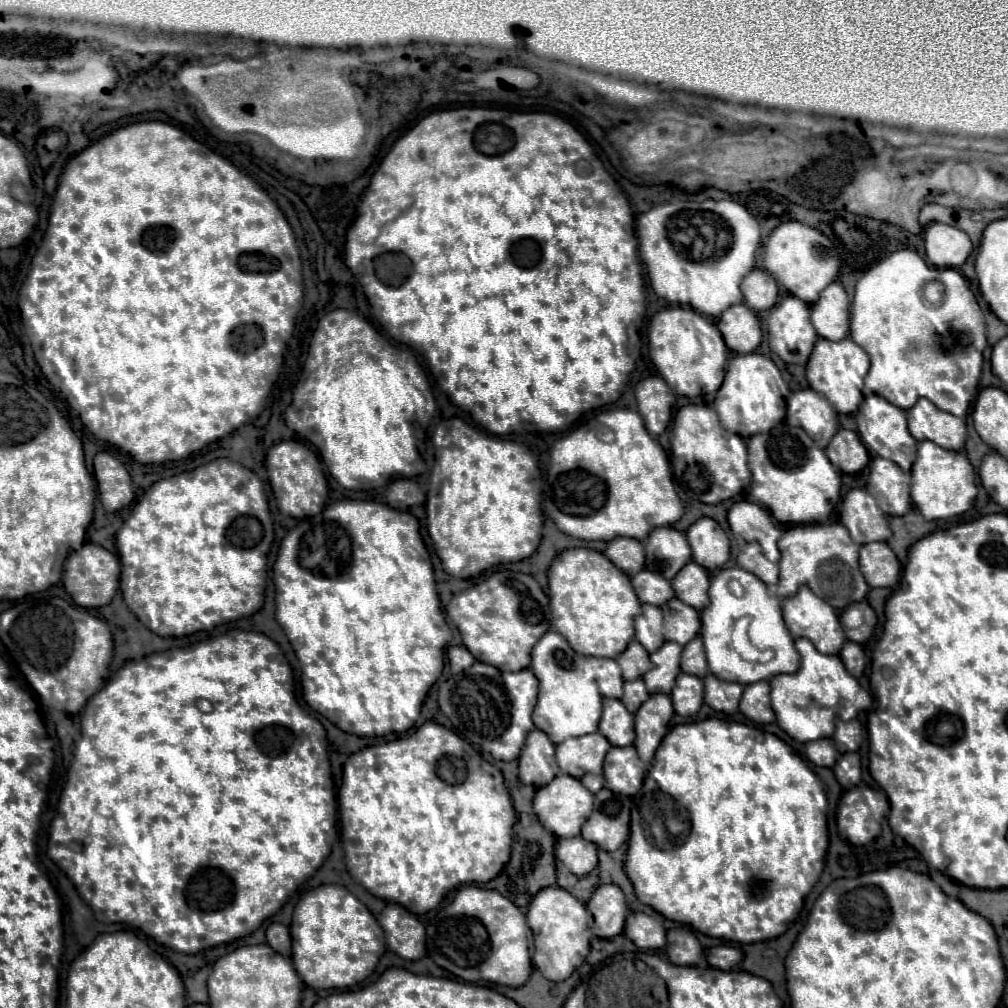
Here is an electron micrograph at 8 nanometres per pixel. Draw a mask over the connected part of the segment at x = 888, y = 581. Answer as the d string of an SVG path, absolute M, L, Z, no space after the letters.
M870 542L860 546L860 570L870 588L880 588L896 586L902 566L886 542Z

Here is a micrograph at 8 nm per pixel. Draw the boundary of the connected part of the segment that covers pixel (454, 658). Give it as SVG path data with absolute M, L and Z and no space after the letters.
M450 646L448 648L448 662L452 674L460 674L474 664L474 656L464 646Z

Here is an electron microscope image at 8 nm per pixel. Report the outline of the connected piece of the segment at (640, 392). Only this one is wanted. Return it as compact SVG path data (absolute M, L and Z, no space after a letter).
M652 375L638 382L636 402L638 412L644 418L646 430L652 436L660 436L672 418L672 406L676 402L674 392L666 386L666 382L660 376Z

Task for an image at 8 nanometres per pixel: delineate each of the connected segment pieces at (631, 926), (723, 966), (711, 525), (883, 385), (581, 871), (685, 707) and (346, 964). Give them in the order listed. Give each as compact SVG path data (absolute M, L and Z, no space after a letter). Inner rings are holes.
M632 912L626 918L626 928L624 928L626 938L630 938L638 948L652 948L660 950L666 946L666 932L664 926L654 920L652 916L644 912Z
M714 946L708 950L708 964L718 970L734 970L742 962L742 952L732 946Z
M712 518L696 520L688 532L692 558L706 570L722 568L730 558L730 538Z
M898 250L872 265L856 282L850 312L850 338L866 350L872 362L868 370L870 374L866 374L866 388L902 410L908 410L918 398L924 396L930 398L930 402L934 402L940 410L946 410L954 416L966 414L970 402L978 392L978 380L984 360L982 352L988 342L984 316L960 272L952 268L932 268L916 252ZM928 282L938 282L938 286L942 288L938 302L928 300Z
M568 838L558 840L556 858L576 876L584 876L594 870L598 864L598 848L584 838Z
M680 674L670 698L674 702L676 714L694 716L704 700L704 682L700 678L694 678L692 674Z
M324 884L302 896L292 916L292 962L306 986L350 988L368 978L384 954L384 934L370 910L344 886Z

